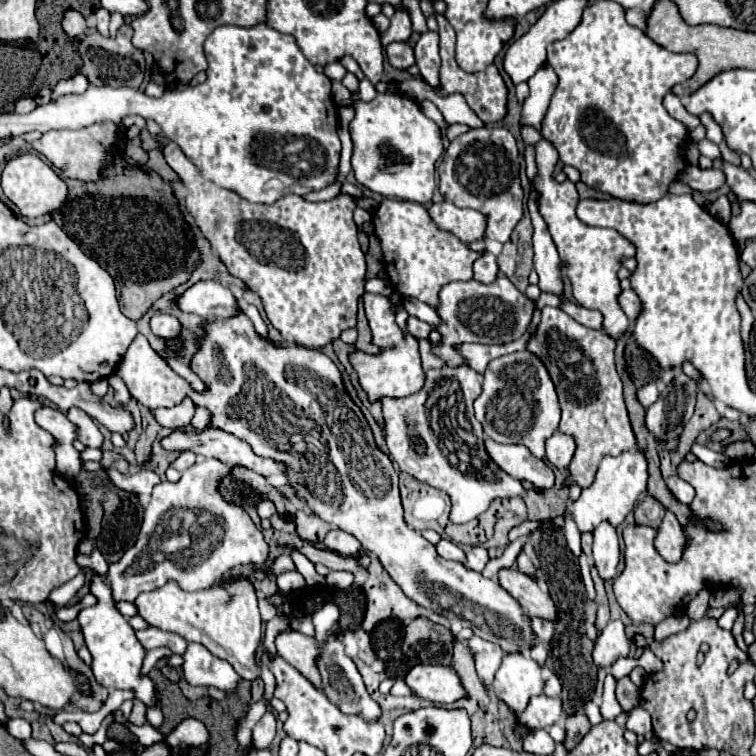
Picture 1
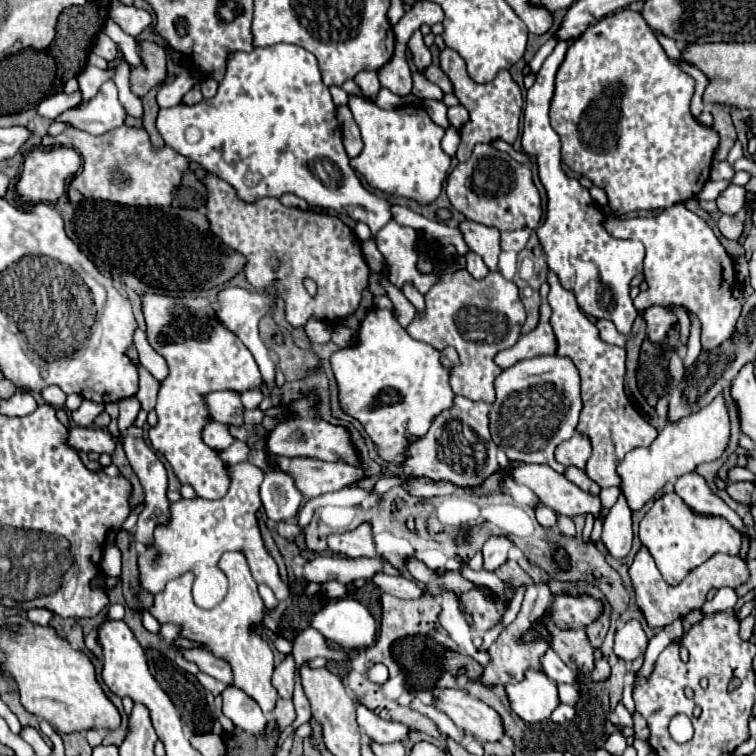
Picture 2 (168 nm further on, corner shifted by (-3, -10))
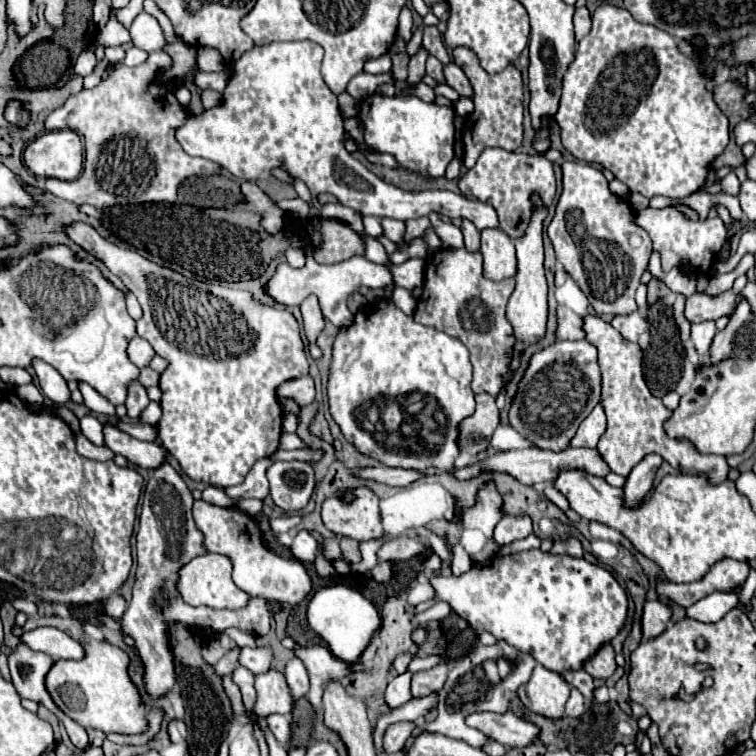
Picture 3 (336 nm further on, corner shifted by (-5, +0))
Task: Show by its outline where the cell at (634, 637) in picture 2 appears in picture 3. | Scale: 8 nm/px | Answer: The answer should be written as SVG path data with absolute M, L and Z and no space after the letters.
M645 601L643 615L641 615L643 639L653 639L661 635L667 627L669 617L671 617L671 611L663 601Z

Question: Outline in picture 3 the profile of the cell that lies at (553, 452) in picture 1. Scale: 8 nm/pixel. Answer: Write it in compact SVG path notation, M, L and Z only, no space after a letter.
M597 405L579 425L573 441L571 441L571 447L589 447L589 449L595 449L597 443L599 443L599 437L605 433L605 427L607 427L607 419L605 419L605 413L601 409L601 405Z

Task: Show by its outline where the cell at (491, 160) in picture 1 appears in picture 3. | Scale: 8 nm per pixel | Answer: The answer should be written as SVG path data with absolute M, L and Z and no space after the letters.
M497 147L483 149L473 169L467 169L465 175L457 179L457 185L463 195L493 205L499 217L499 229L503 229L511 239L517 239L521 237L521 233L525 233L529 217L535 209L535 203L531 201L533 195L539 195L545 207L549 207L555 197L555 175L551 161L547 161L545 157L505 151Z

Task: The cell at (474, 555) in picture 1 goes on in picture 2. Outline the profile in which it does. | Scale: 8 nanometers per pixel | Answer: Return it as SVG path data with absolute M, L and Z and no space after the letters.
M489 537L483 545L483 557L485 557L485 569L495 571L507 561L507 551L515 543L507 537Z

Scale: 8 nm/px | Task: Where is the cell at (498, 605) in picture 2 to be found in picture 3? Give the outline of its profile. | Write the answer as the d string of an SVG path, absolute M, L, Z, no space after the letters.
M539 549L513 557L491 557L475 563L461 577L435 573L423 573L423 577L433 585L437 599L447 601L477 635L489 631L557 673L581 669L605 641L615 637L627 615L625 589L607 569Z

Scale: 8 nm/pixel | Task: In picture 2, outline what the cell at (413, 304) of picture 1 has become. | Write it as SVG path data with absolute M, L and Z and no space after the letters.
M405 283L405 285L401 287L401 291L403 291L405 297L415 305L417 311L423 311L423 295L419 293L419 289L417 289L413 283Z

